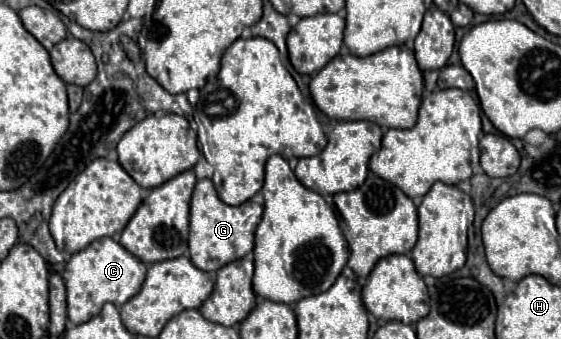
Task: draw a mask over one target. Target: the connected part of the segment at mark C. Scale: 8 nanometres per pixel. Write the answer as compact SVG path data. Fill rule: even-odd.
M103 237L93 241L83 251L77 251L71 255L71 259L65 265L63 281L67 287L67 315L71 323L85 323L91 317L95 317L103 303L113 303L121 307L131 297L135 297L145 281L147 265L137 259L133 253L129 253L121 243L113 241L111 237Z

